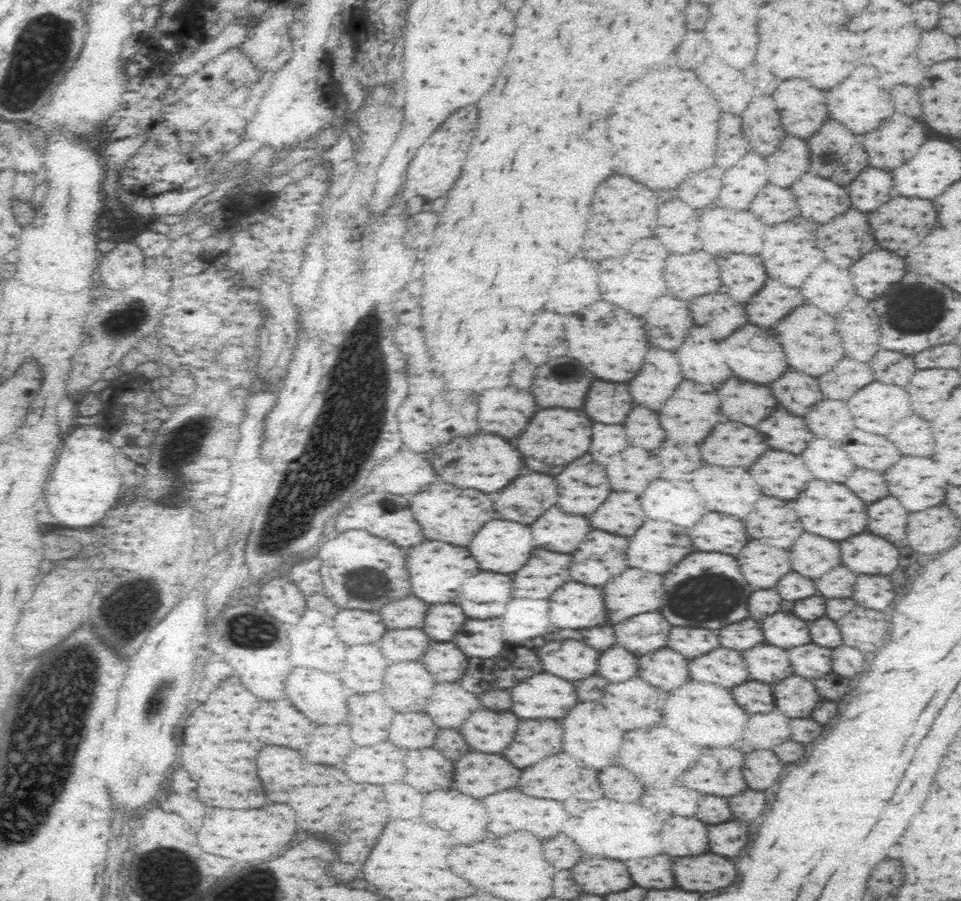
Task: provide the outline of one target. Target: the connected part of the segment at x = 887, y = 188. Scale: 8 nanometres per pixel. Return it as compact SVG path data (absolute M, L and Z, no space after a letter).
M866 168L850 184L852 204L862 212L876 210L880 204L888 202L890 196L892 196L892 180L890 180L888 172L882 172L876 168Z

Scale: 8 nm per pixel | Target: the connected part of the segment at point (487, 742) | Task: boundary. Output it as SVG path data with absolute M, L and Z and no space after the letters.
M484 706L470 715L462 734L466 736L468 744L486 754L500 754L506 750L506 746L514 740L514 734L518 730L518 718L510 712L490 712Z

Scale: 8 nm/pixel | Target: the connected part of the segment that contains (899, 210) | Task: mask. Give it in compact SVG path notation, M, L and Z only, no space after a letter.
M894 198L888 204L880 206L876 212L868 214L870 226L874 230L874 236L884 250L892 250L892 254L908 254L908 250L914 250L920 238L928 236L934 224L936 224L936 210L930 200L922 198Z

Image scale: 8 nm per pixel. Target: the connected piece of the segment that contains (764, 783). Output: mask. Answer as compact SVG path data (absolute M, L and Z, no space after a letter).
M758 750L758 752L750 752L744 756L746 764L744 764L742 772L744 772L744 778L752 790L768 790L780 776L784 762L776 762L772 766L772 753Z

